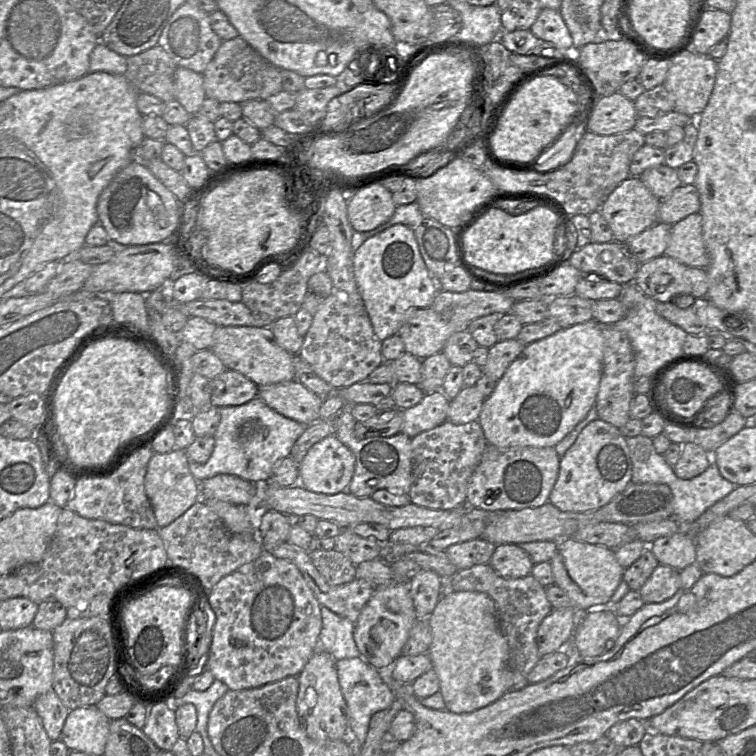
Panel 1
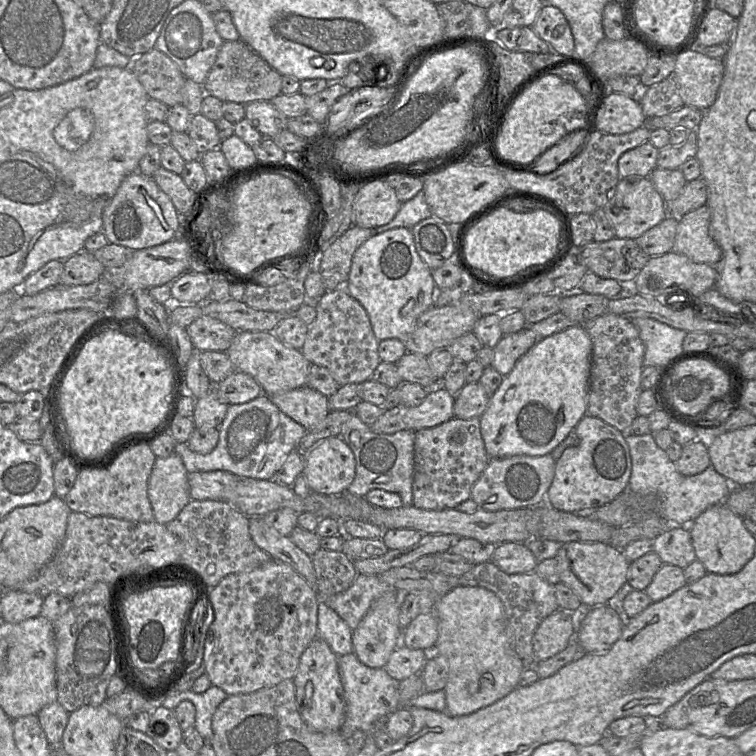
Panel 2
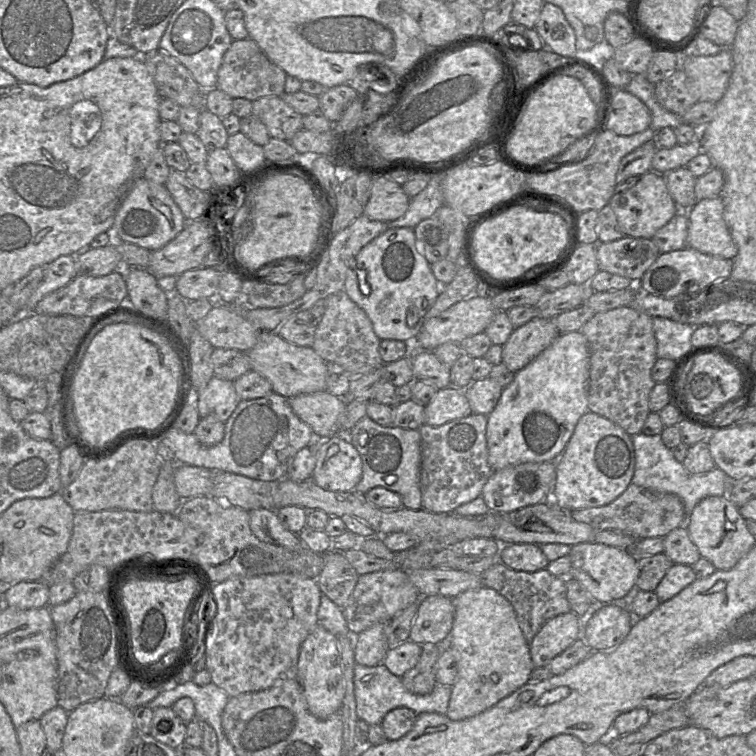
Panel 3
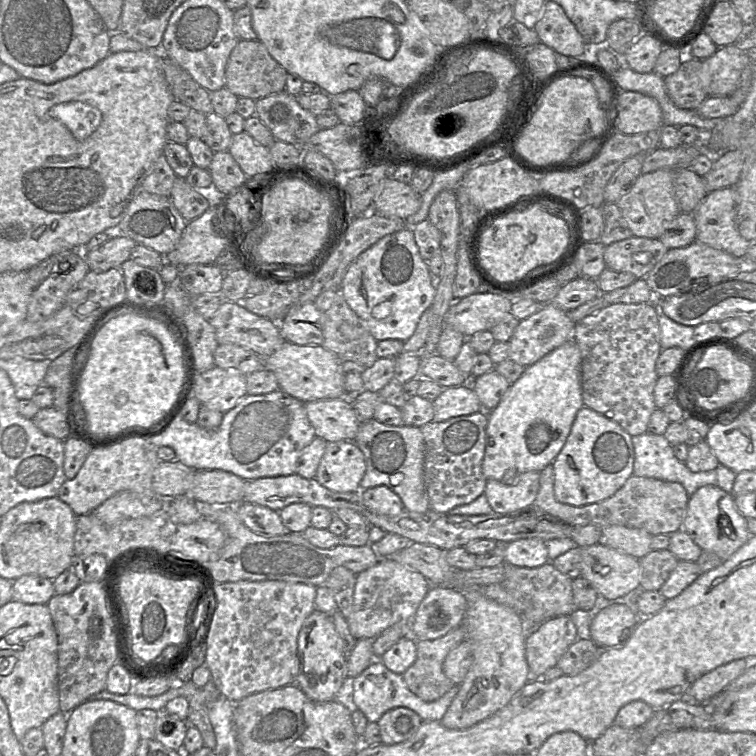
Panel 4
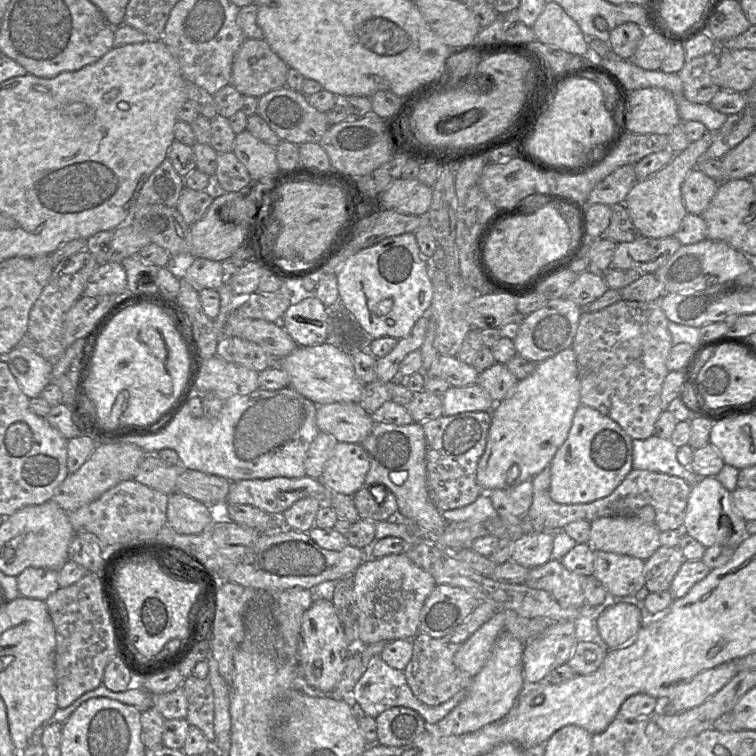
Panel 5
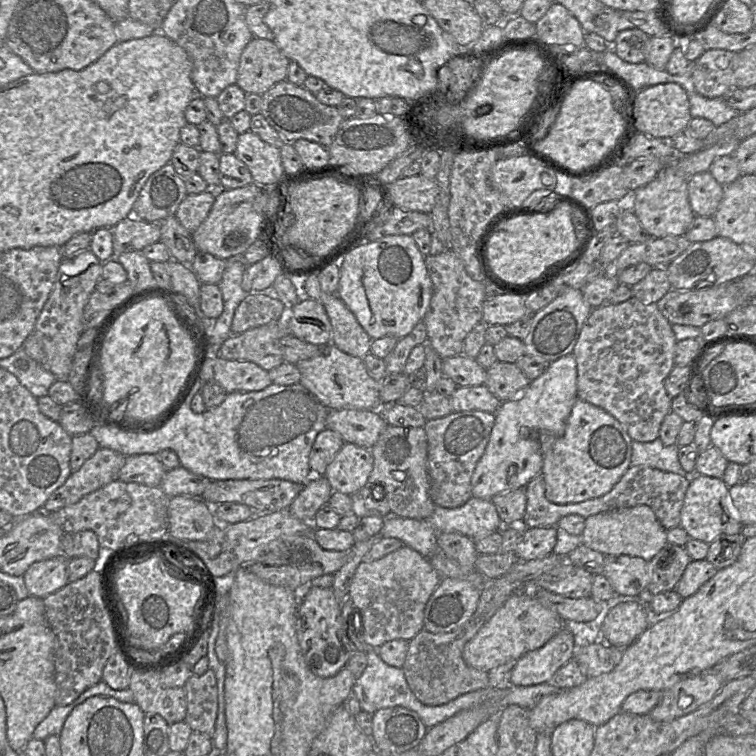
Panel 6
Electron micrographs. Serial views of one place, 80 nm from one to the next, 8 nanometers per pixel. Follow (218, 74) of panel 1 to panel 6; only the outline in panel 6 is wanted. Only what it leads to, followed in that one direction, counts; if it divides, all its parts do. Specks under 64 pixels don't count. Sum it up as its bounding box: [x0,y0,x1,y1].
[236,37,289,95]

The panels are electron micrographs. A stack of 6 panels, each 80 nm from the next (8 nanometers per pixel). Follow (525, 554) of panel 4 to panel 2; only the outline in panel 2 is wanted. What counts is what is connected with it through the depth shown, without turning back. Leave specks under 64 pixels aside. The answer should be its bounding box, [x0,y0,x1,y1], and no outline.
[491,542,539,574]

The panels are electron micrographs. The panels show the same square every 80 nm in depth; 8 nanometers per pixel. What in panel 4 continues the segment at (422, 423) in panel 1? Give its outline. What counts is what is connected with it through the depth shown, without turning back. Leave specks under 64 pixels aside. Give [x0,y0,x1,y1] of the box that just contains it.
[433,383,483,422]

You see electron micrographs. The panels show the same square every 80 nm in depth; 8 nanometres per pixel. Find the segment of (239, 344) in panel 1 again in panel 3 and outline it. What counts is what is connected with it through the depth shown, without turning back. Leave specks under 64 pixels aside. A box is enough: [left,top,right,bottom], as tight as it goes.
[246,331,327,399]

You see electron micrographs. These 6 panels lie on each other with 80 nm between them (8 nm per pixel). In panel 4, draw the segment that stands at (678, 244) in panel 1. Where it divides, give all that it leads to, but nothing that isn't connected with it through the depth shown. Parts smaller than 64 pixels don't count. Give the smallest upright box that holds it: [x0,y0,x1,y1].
[692,186,749,258]

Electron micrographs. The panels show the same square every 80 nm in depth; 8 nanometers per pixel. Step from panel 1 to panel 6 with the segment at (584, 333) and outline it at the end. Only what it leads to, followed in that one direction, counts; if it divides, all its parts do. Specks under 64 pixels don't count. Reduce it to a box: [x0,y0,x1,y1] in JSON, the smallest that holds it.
[471,353,577,500]

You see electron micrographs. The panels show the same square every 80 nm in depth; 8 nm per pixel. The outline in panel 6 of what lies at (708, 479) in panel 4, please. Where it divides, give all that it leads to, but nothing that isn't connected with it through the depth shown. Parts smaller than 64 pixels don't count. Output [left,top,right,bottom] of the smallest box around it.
[631,438,690,476]

